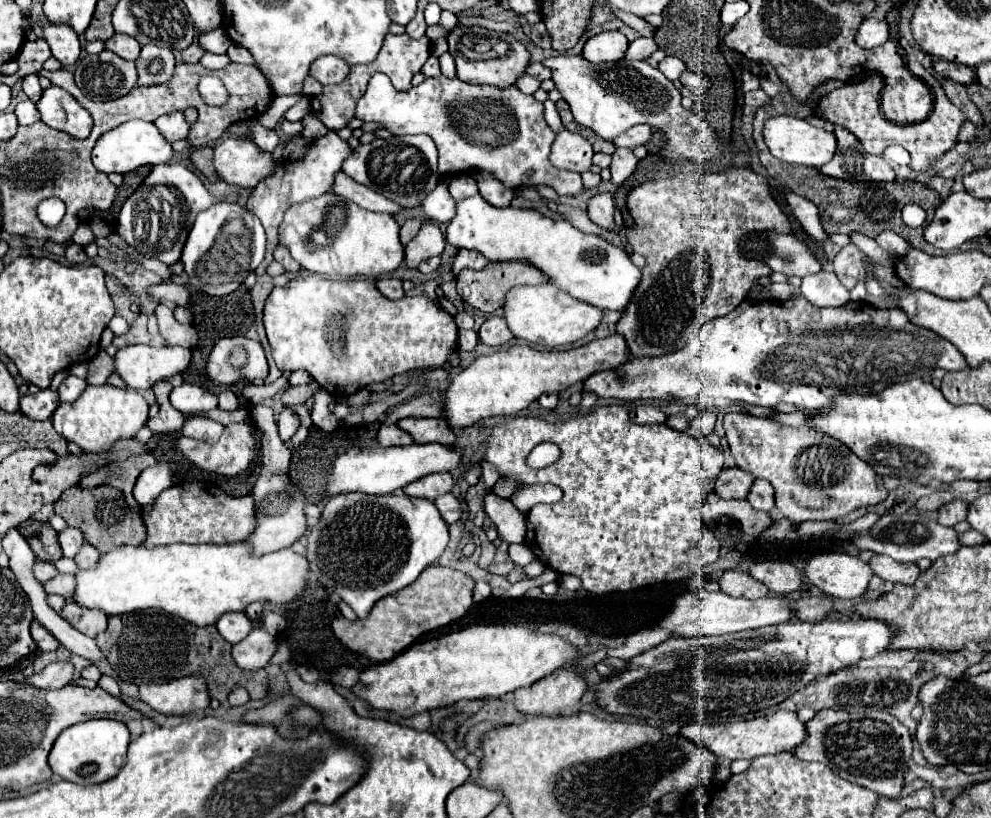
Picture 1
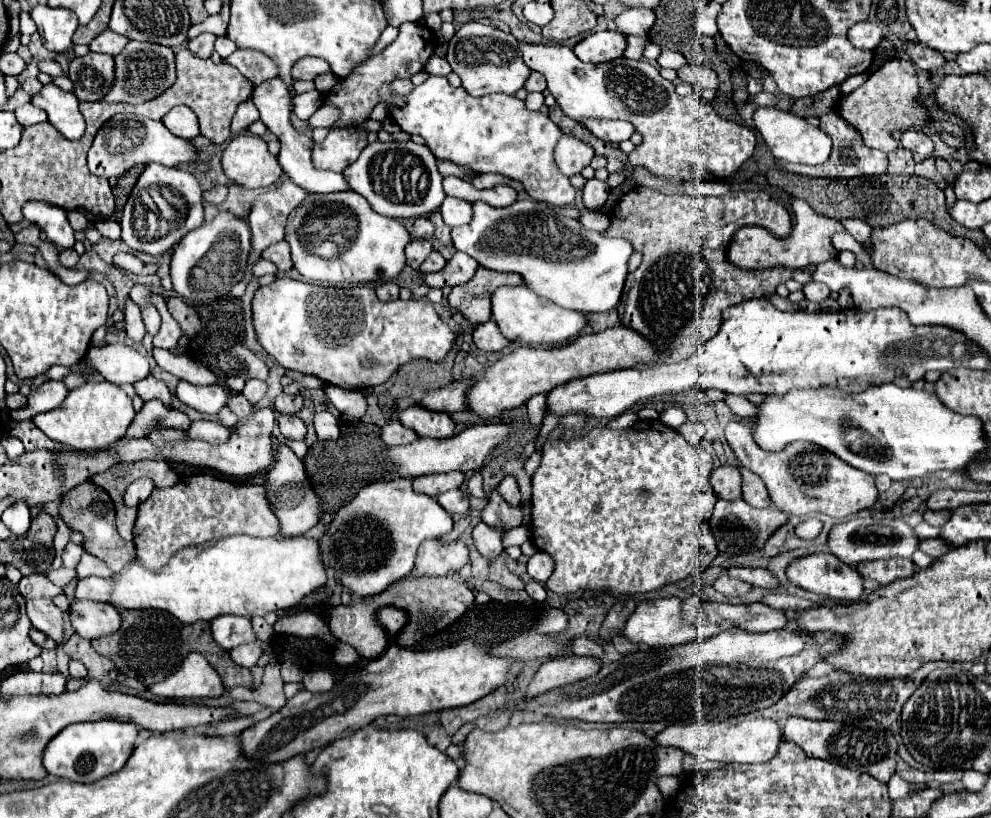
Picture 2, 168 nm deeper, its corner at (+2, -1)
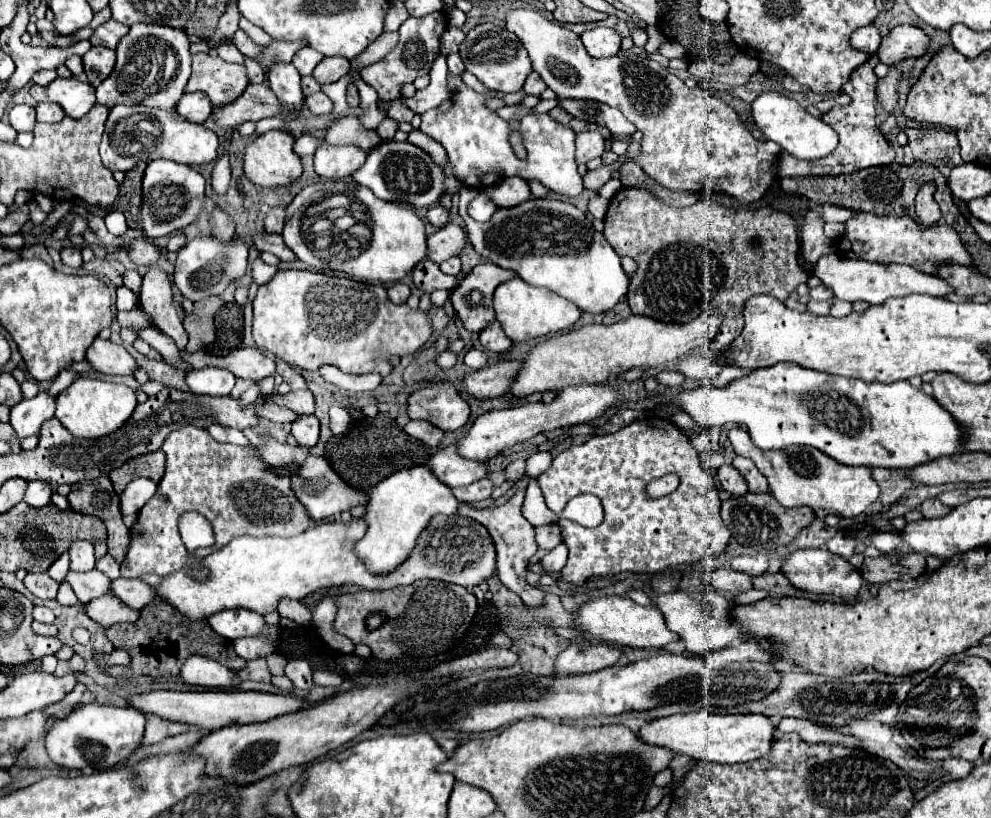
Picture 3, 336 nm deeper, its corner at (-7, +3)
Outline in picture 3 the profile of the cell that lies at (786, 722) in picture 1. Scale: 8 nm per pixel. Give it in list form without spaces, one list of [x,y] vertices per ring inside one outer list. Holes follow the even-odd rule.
[[[698,710],[690,714],[674,714],[660,720],[652,720],[640,728],[640,738],[654,746],[670,748],[676,754],[686,754],[690,758],[736,764],[752,762],[766,756],[772,748],[776,724],[764,714],[712,713]]]

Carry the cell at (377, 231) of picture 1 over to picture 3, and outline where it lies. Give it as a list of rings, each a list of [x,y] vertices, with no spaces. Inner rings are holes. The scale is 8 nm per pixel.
[[[306,186],[290,204],[288,204],[288,220],[286,230],[282,232],[282,238],[286,246],[310,268],[318,272],[344,272],[354,280],[374,280],[374,282],[398,282],[402,280],[422,258],[426,258],[426,234],[424,234],[424,222],[406,206],[396,202],[384,202],[378,200],[372,190],[368,188],[354,188],[348,194],[350,208],[348,212],[356,216],[362,226],[368,228],[368,232],[358,232],[358,238],[338,238],[338,242],[332,240],[332,244],[326,250],[316,250],[314,242],[318,240],[318,234],[310,230],[310,222],[314,218],[308,216],[310,206],[316,202],[316,190],[318,186]]]

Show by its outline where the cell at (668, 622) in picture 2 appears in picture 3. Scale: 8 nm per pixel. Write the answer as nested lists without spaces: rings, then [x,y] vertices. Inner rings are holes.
[[[606,596],[606,598],[596,598],[592,602],[586,602],[584,606],[580,606],[574,618],[580,630],[590,632],[606,642],[616,642],[616,644],[630,646],[630,648],[650,648],[650,646],[664,648],[666,644],[680,640],[676,632],[668,630],[664,622],[664,614],[660,612],[656,604],[640,606],[628,596]]]

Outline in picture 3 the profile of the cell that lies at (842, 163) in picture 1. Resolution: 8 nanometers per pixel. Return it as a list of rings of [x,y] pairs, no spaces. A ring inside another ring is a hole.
[[[862,64],[860,68],[856,68],[856,72],[852,72],[852,76],[842,87],[842,91],[852,98],[852,102],[848,106],[834,106],[832,110],[828,110],[822,116],[822,120],[838,132],[838,136],[840,136],[838,148],[830,156],[824,156],[820,160],[798,160],[798,158],[782,152],[778,158],[778,176],[780,178],[786,178],[786,176],[838,176],[838,174],[852,174],[862,168],[884,166],[884,164],[894,162],[896,152],[886,142],[886,138],[880,134],[880,130],[876,128],[876,122],[874,122],[874,118],[876,118],[874,82],[876,82],[876,74],[872,72],[870,64]]]

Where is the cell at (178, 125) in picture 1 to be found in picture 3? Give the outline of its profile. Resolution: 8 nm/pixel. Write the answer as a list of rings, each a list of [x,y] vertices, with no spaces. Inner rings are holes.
[[[202,92],[184,94],[176,106],[176,112],[180,116],[186,116],[186,120],[190,120],[192,124],[204,124],[206,118],[212,114],[212,104]]]

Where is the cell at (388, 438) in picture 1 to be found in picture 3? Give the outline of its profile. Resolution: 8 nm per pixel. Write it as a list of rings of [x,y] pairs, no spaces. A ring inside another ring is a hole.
[[[410,420],[404,426],[404,432],[408,432],[408,436],[424,442],[430,448],[438,448],[440,440],[444,436],[444,432],[440,428],[434,428],[430,422],[424,422],[424,420]]]

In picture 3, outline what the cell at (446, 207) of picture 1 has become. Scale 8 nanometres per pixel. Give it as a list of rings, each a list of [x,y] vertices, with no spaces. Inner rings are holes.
[[[478,194],[470,204],[468,204],[468,216],[476,222],[484,222],[488,220],[492,214],[496,212],[496,206],[490,202],[490,198],[486,198],[484,194]]]

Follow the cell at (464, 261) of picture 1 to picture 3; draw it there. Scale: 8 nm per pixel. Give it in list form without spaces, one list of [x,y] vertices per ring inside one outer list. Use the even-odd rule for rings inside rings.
[[[422,260],[414,268],[414,284],[422,292],[434,292],[434,290],[454,290],[458,286],[458,276],[444,274],[436,262]]]

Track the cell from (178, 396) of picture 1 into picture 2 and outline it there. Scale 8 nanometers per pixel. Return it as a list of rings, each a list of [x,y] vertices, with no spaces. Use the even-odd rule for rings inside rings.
[[[181,380],[177,384],[175,394],[183,404],[187,404],[199,412],[207,412],[207,414],[217,414],[227,404],[227,392],[221,384],[197,386],[197,384]]]

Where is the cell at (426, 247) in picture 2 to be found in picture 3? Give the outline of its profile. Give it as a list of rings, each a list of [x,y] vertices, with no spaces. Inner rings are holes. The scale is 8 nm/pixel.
[[[448,224],[438,232],[434,232],[432,236],[428,236],[426,258],[436,264],[442,264],[450,256],[460,254],[460,250],[464,248],[464,242],[466,242],[464,230],[458,224],[452,224],[452,226]]]

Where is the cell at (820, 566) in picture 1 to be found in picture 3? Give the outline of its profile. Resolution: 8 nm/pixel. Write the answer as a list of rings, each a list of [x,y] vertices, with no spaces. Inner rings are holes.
[[[828,548],[796,550],[784,560],[782,570],[784,570],[786,578],[800,590],[808,590],[808,592],[816,592],[816,594],[834,594],[834,596],[840,596],[846,600],[854,600],[864,584],[860,570],[856,566],[852,566],[846,558],[828,552]]]

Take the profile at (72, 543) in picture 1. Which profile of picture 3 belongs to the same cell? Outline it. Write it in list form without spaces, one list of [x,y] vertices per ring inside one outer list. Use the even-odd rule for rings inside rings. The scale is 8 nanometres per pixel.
[[[76,540],[70,544],[70,568],[76,572],[88,572],[94,568],[96,556],[94,556],[94,546],[92,542],[84,542],[84,540]]]

